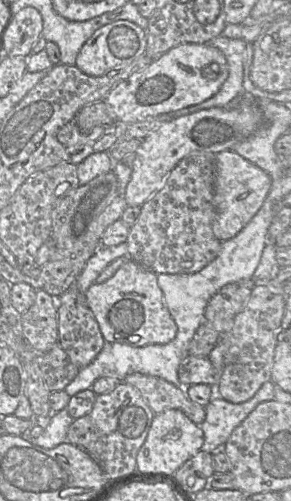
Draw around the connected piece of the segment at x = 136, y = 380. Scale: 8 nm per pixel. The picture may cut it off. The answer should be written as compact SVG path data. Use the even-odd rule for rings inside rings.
M132 373L125 378L124 382L140 392L155 414L168 409L177 409L198 425L205 420L205 407L191 401L185 390L179 389L162 378Z

